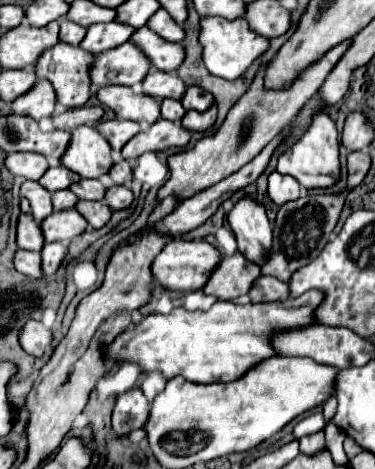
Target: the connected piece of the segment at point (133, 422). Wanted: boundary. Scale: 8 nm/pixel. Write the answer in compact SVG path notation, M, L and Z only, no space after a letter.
M139 387L117 395L113 409L113 429L117 435L129 435L133 429L145 425L149 415L149 401Z

